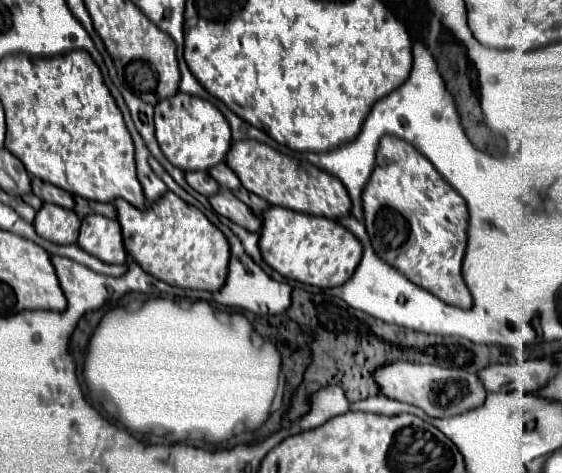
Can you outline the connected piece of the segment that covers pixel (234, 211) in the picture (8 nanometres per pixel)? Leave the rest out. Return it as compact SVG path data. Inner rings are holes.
M218 191L216 195L208 197L208 201L216 213L224 215L232 223L236 223L248 231L260 231L262 221L250 211L248 205L244 205L238 197L234 197L232 191Z

